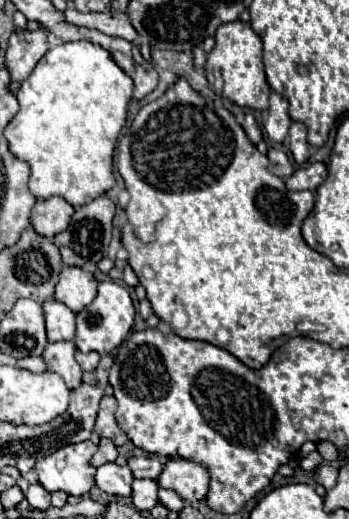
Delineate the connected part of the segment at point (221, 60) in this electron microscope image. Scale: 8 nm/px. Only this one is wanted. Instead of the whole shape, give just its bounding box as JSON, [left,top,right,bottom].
[206,20,270,110]

